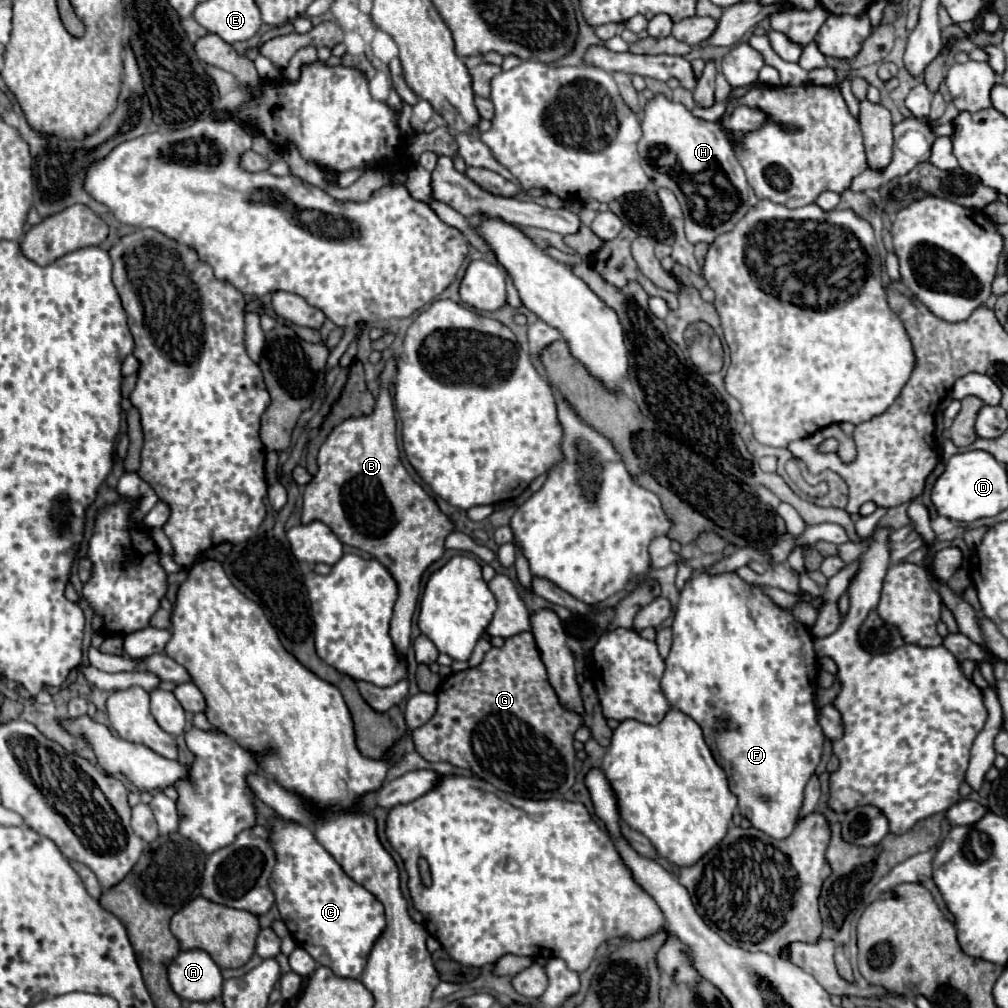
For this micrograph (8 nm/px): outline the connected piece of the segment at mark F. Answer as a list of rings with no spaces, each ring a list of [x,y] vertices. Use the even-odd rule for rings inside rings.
[[[707,571],[695,573],[689,581],[685,581],[683,589],[679,591],[679,599],[675,605],[675,617],[673,617],[673,645],[671,651],[665,659],[665,673],[661,677],[661,691],[667,697],[667,701],[671,703],[673,709],[683,711],[685,715],[689,715],[691,719],[695,719],[705,735],[707,745],[713,751],[713,757],[717,761],[717,765],[725,771],[727,779],[729,779],[729,789],[733,795],[737,795],[739,799],[739,811],[745,819],[751,821],[753,827],[757,827],[759,831],[767,833],[769,837],[775,839],[783,839],[789,837],[795,821],[799,817],[801,811],[801,803],[803,803],[803,789],[809,781],[809,777],[815,773],[815,767],[821,761],[821,753],[823,753],[823,731],[817,723],[817,707],[813,703],[813,695],[815,695],[815,687],[817,687],[817,657],[813,651],[813,639],[807,631],[807,627],[799,621],[795,621],[795,617],[791,615],[791,611],[777,607],[765,593],[761,587],[757,585],[749,585],[745,583],[737,573],[717,573],[711,575]]]

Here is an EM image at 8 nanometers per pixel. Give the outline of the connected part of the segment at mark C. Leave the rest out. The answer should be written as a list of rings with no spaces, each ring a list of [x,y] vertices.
[[[271,819],[269,841],[277,859],[269,885],[293,939],[317,965],[327,965],[339,977],[359,979],[371,945],[385,929],[383,905],[343,873],[337,861],[315,841],[311,827],[287,819]]]

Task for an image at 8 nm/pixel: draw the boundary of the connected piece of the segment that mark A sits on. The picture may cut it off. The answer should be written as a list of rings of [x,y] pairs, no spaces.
[[[201,949],[181,951],[169,965],[171,989],[185,1001],[213,1001],[221,997],[221,969]]]

